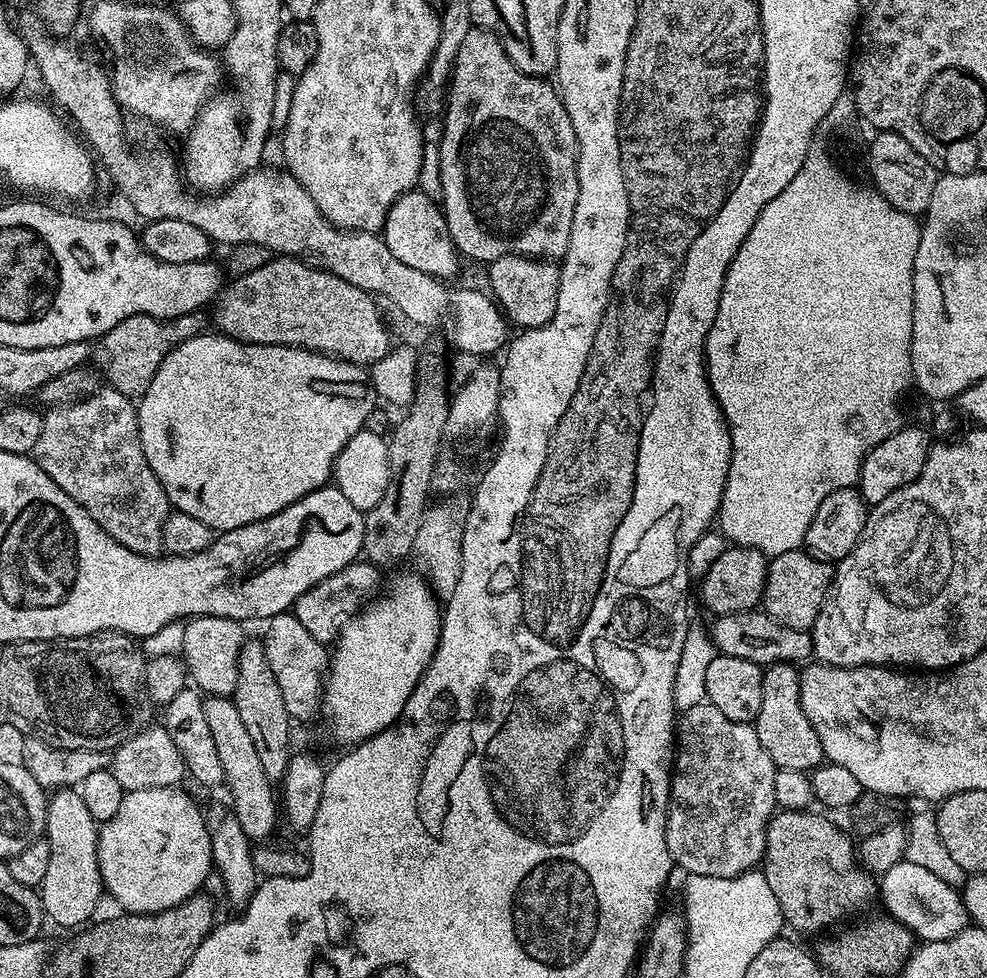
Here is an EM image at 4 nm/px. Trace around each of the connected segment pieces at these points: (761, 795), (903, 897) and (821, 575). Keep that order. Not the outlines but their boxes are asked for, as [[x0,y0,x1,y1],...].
[[666,702,777,878],[878,858,970,942],[763,548,834,629]]

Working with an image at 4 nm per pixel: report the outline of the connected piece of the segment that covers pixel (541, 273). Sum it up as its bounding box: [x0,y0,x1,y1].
[487,256,560,329]

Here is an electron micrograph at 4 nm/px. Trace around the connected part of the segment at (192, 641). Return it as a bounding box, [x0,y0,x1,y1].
[179,616,245,697]

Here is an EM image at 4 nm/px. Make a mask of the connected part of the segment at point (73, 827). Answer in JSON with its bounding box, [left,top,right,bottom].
[38,788,104,929]

